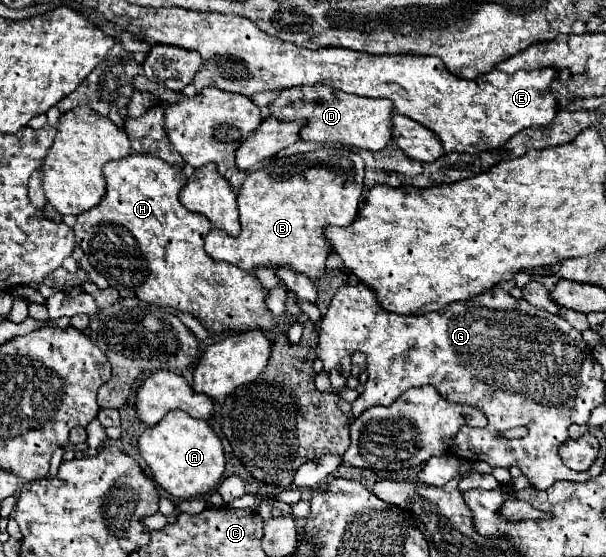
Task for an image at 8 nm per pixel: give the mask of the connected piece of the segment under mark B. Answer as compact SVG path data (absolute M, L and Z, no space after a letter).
M322 147L292 157L278 157L270 165L252 171L238 193L242 231L238 237L212 229L206 235L206 253L214 261L232 263L244 271L258 265L286 265L310 279L320 279L326 271L330 247L324 239L326 225L350 225L360 209L364 187L364 161L334 147Z

